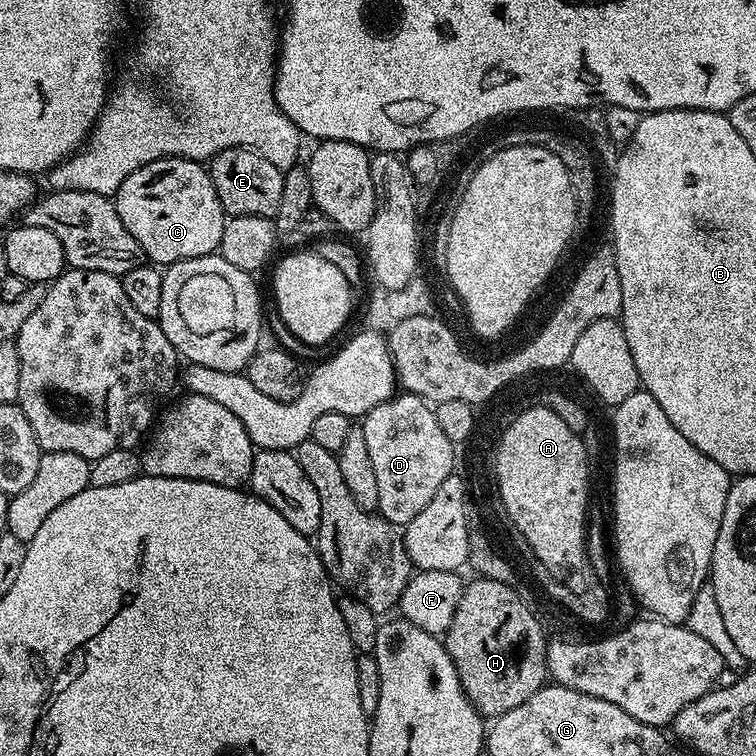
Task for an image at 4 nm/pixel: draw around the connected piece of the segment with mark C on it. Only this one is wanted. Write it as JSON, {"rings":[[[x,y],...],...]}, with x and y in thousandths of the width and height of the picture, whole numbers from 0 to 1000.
{"rings":[[[217,206],[209,214],[177,225],[151,261],[161,299],[177,310],[192,340],[202,351],[221,352],[237,344],[282,337],[294,320],[299,282],[288,267],[279,226],[263,212]]]}

